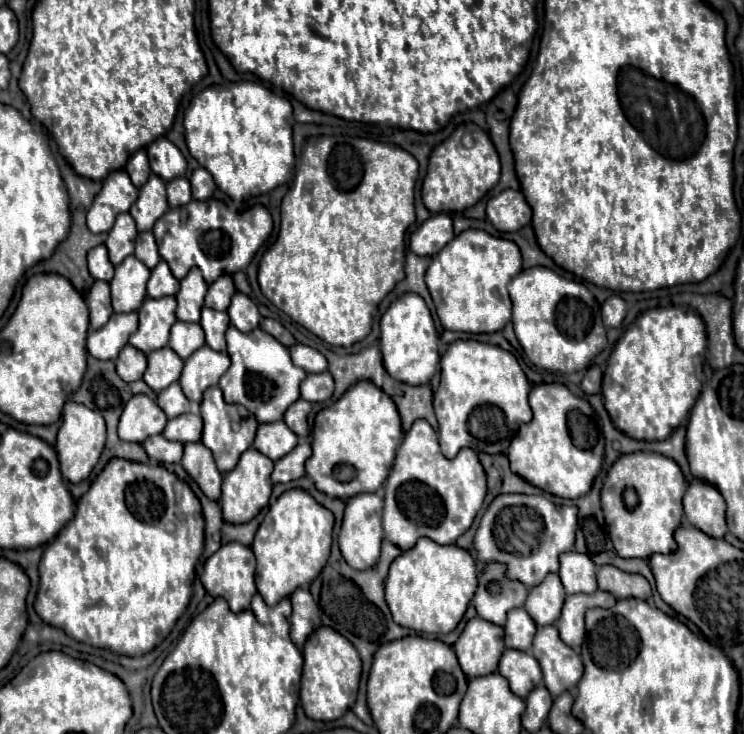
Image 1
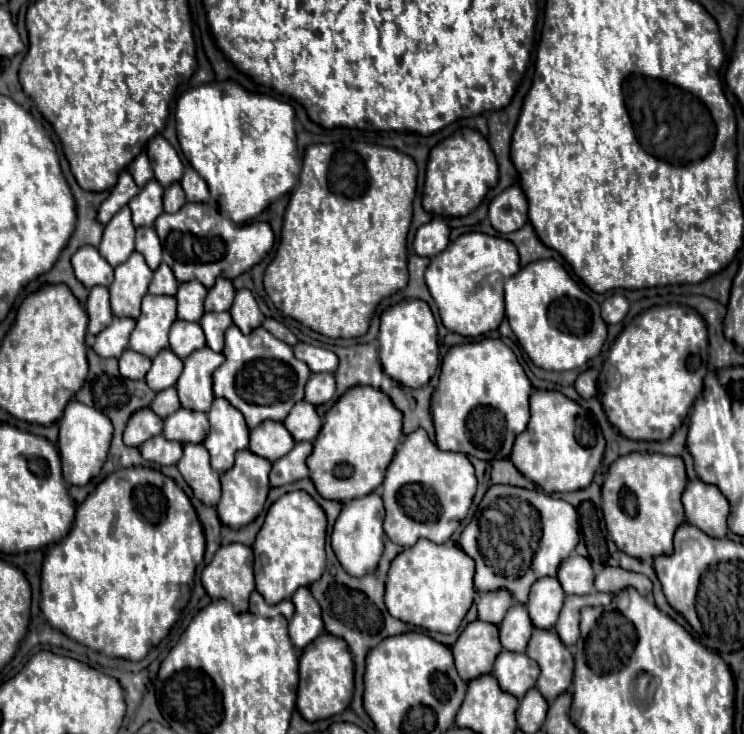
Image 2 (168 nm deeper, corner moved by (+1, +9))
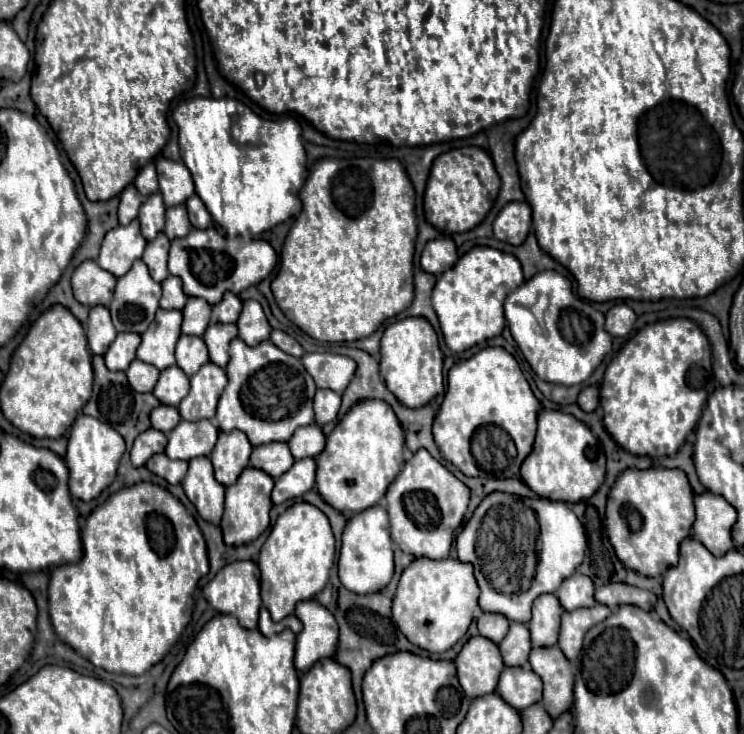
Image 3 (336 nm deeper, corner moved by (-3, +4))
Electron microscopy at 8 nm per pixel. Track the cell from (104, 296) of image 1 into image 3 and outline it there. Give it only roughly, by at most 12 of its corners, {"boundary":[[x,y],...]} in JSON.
{"boundary":[[92,308],[86,338],[92,354],[104,356],[116,338],[108,308]]}

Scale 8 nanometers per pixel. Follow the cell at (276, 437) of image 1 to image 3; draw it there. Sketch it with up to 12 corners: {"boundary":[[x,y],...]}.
{"boundary":[[288,444],[254,448],[250,466],[274,480],[292,464]]}

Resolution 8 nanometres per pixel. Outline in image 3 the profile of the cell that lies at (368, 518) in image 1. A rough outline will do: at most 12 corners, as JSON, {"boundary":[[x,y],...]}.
{"boundary":[[376,504],[348,520],[338,574],[372,594],[394,576],[388,512]]}

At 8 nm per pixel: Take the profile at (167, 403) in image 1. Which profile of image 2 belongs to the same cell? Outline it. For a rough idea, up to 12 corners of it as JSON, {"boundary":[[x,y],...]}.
{"boundary":[[176,387],[158,391],[150,407],[160,417],[180,409]]}

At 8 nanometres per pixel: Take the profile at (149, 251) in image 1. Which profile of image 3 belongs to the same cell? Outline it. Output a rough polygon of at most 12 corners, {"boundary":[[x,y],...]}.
{"boundary":[[164,232],[148,242],[142,262],[156,282],[168,278],[170,240]]}

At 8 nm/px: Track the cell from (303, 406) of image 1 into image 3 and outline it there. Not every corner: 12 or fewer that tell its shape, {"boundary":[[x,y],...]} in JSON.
{"boundary":[[316,424],[298,428],[288,442],[294,460],[316,458],[324,434]]}

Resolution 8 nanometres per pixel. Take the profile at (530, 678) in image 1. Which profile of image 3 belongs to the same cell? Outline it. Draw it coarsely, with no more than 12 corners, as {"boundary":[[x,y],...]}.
{"boundary":[[504,668],[496,692],[516,710],[542,696],[530,668]]}

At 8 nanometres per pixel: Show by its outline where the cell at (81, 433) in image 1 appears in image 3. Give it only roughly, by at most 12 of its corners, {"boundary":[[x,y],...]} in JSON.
{"boundary":[[78,414],[68,436],[72,496],[114,482],[124,438]]}

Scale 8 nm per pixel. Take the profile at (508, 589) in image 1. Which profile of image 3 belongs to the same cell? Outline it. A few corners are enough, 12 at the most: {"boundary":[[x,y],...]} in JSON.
{"boundary":[[484,612],[478,618],[480,636],[500,644],[508,632],[504,616]]}

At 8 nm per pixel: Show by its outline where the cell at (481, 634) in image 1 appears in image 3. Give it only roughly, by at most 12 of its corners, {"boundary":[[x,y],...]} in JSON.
{"boundary":[[482,636],[454,664],[468,698],[492,694],[504,670],[498,646]]}

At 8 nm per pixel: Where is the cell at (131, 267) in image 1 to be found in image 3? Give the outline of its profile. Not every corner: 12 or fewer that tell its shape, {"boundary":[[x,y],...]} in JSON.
{"boundary":[[136,260],[110,304],[118,332],[146,332],[160,284]]}

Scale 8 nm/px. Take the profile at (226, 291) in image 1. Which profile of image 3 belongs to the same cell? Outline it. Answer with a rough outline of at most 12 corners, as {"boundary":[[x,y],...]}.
{"boundary":[[228,292],[212,306],[212,322],[236,322],[242,300]]}

